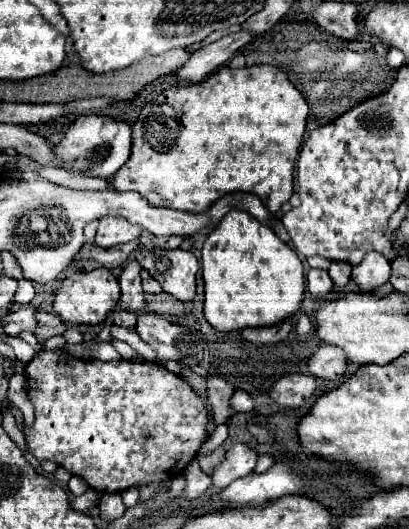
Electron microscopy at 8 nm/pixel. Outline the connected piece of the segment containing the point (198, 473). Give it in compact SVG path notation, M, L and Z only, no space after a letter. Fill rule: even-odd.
M191 460L189 466L185 468L185 478L187 478L187 486L185 486L185 492L183 496L187 500L195 500L195 498L201 498L205 494L205 490L213 484L211 482L211 476L207 476L199 466L197 466L197 460Z

